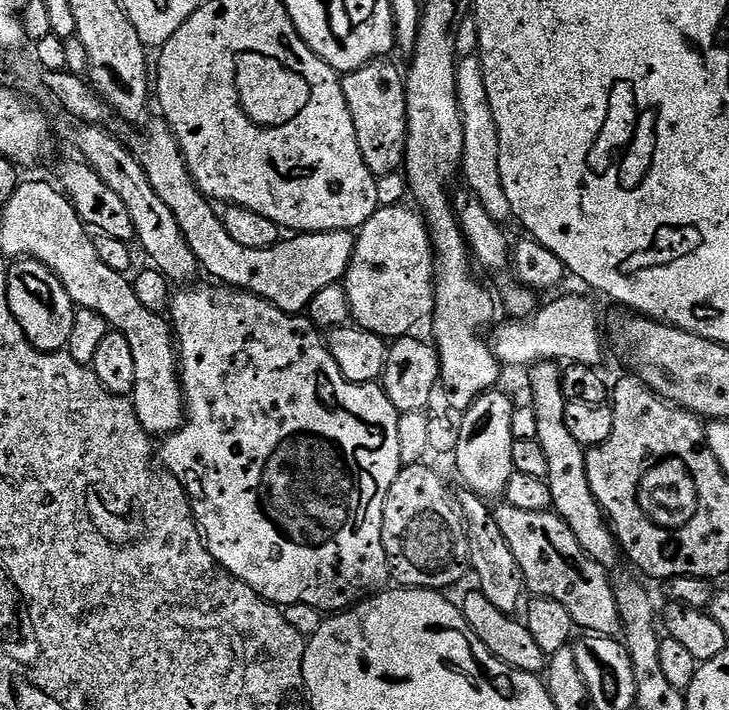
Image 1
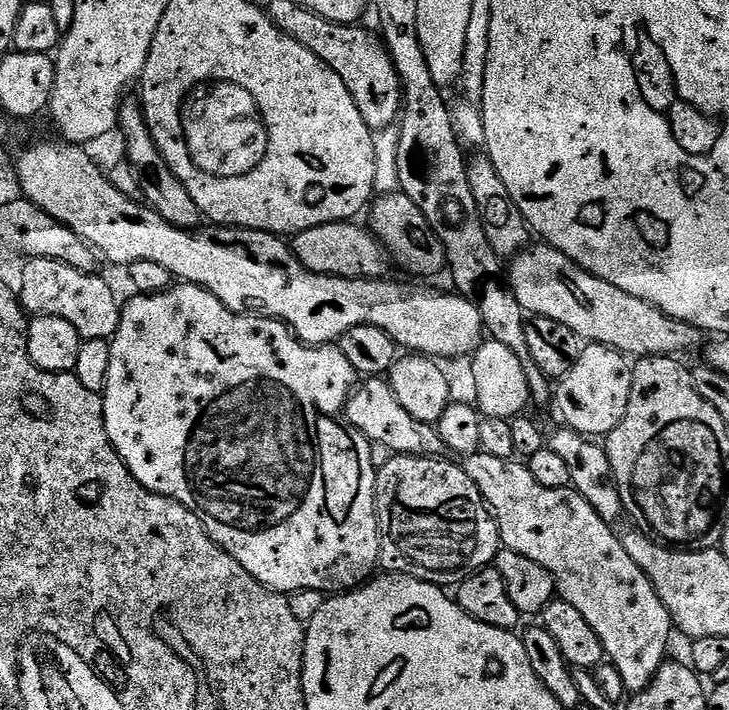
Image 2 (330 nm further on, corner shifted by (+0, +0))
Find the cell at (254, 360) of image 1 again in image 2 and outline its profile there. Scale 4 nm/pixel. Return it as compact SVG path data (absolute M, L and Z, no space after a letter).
M176 282L165 292L156 292L153 296L136 294L133 297L129 304L125 303L121 307L118 330L113 334L110 341L110 370L106 370L106 386L102 393L102 399L104 401L104 425L106 426L108 441L114 446L114 450L120 455L122 462L130 470L134 479L146 490L156 492L159 496L168 496L170 499L178 501L182 506L186 506L186 510L190 510L202 522L202 526L208 531L208 537L222 550L226 550L226 554L230 554L230 558L234 558L234 562L238 562L238 566L242 566L242 570L246 570L246 574L253 576L262 587L269 588L272 592L291 594L302 590L318 590L325 594L343 594L367 584L369 580L373 579L380 563L380 527L376 517L376 474L378 469L370 462L370 441L362 435L353 434L339 419L336 421L332 417L339 417L343 413L349 396L352 395L358 384L358 374L354 370L354 366L350 366L346 354L342 354L342 350L338 346L304 344L292 335L288 325L283 320L270 320L266 316L232 312L222 302L218 302L218 298L214 298L214 294L210 294L205 288L200 288L197 284Z

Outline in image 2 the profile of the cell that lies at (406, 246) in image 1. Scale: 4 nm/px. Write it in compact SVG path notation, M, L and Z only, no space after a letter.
M543 242L537 244L537 248L529 246L511 257L506 268L506 283L529 317L554 318L554 322L574 330L581 341L605 344L629 358L676 356L691 348L705 347L706 333L702 329L678 322L642 302L642 298L634 298L634 294L626 294L626 290L591 276L557 248Z

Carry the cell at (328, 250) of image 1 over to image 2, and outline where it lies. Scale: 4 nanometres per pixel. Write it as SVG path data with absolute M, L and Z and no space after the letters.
M399 190L381 195L379 199L370 208L370 231L384 245L389 257L416 276L436 276L440 271L443 273L446 268L444 247L438 234L434 234L430 222L426 222L426 214L422 214L412 199Z

